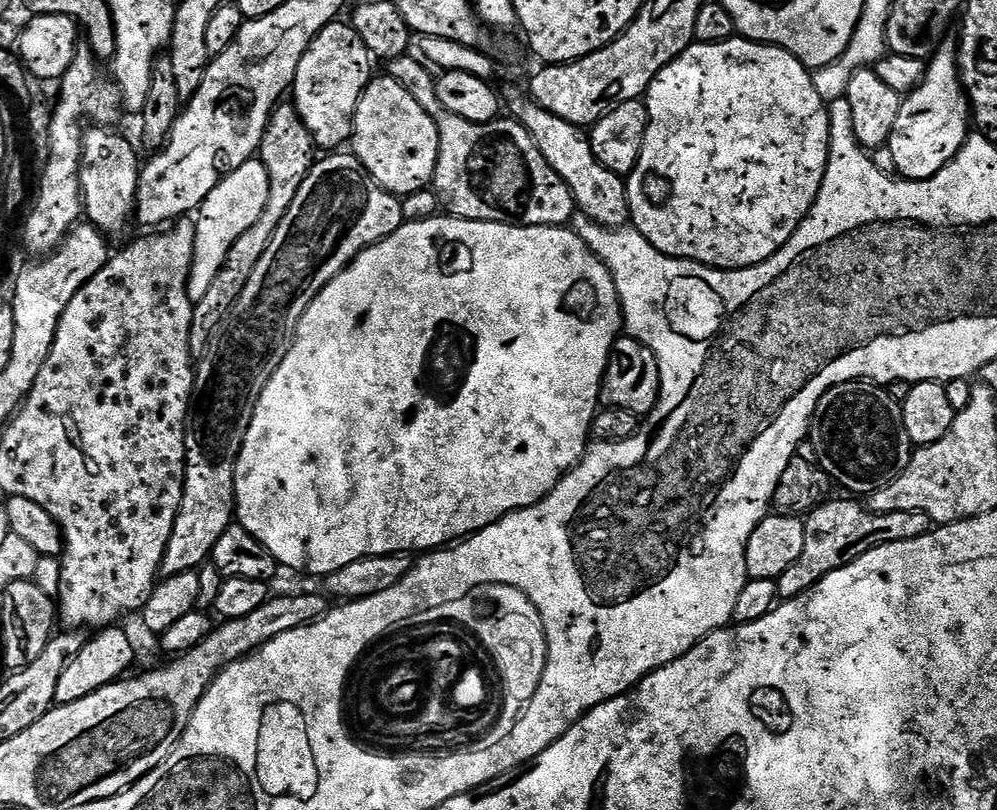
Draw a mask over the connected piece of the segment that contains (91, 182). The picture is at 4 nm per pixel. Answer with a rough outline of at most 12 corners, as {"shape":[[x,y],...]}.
{"shape":[[92,126],[80,144],[87,223],[133,223],[142,160],[124,136]]}

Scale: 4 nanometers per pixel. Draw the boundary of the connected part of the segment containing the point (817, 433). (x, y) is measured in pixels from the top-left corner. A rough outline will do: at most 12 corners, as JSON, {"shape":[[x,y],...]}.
{"shape":[[835,384],[807,439],[845,493],[871,494],[910,459],[900,404]]}

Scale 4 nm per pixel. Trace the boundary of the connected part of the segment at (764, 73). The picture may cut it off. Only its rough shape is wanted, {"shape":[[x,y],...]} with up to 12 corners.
{"shape":[[693,42],[646,93],[628,214],[766,262],[810,214],[828,109],[786,50]]}

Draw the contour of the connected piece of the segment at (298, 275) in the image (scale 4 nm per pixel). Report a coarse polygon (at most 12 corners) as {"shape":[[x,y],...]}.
{"shape":[[317,159],[195,365],[161,577],[234,523],[236,460],[310,302],[406,223]]}

